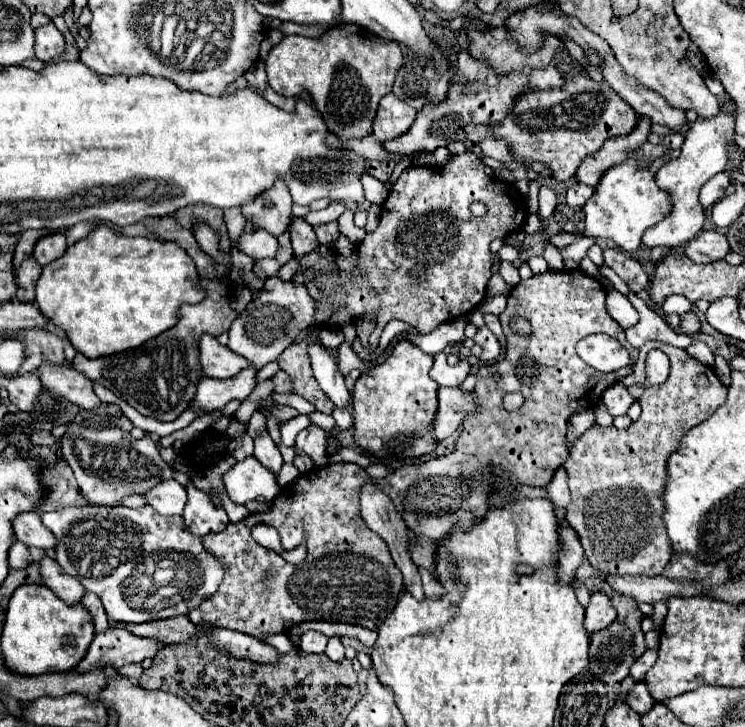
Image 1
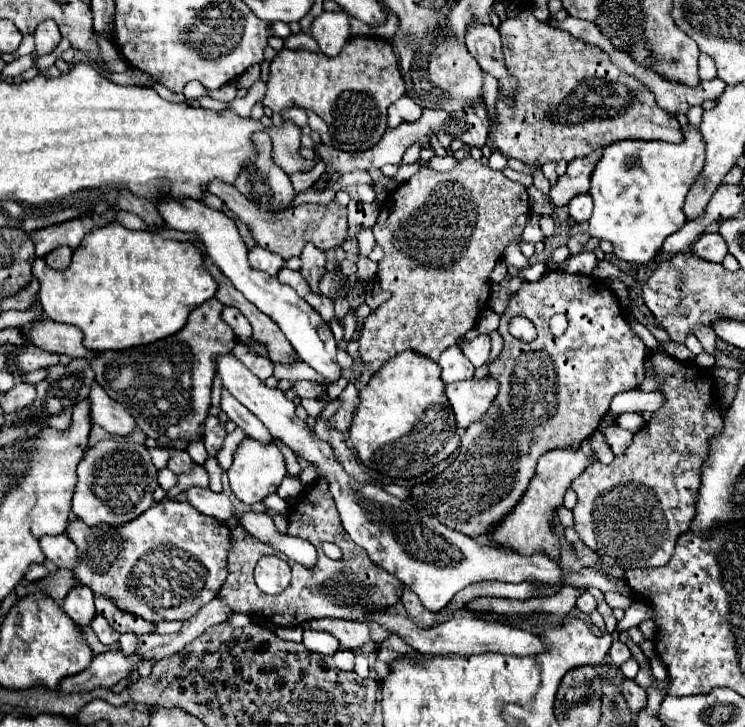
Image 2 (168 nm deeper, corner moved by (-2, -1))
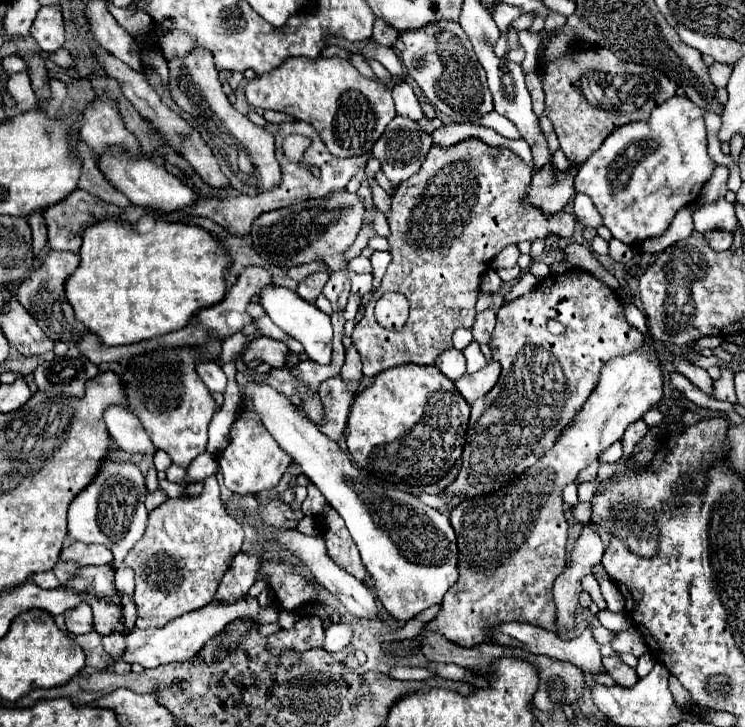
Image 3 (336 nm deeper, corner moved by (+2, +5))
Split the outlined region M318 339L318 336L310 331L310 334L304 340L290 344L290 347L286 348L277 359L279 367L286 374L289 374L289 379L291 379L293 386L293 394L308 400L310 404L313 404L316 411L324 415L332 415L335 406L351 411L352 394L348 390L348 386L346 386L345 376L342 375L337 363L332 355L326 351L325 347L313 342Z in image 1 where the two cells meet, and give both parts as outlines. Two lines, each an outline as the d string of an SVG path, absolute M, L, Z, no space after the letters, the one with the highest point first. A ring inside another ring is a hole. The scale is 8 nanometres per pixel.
M310 331L304 340L290 344L290 347L280 354L277 361L280 369L289 374L293 394L308 400L316 411L324 415L332 415L335 405L319 388L310 363L309 344L318 339L318 336Z
M319 343L309 344L310 363L319 388L338 408L352 410L352 394L346 386L345 376L325 347Z

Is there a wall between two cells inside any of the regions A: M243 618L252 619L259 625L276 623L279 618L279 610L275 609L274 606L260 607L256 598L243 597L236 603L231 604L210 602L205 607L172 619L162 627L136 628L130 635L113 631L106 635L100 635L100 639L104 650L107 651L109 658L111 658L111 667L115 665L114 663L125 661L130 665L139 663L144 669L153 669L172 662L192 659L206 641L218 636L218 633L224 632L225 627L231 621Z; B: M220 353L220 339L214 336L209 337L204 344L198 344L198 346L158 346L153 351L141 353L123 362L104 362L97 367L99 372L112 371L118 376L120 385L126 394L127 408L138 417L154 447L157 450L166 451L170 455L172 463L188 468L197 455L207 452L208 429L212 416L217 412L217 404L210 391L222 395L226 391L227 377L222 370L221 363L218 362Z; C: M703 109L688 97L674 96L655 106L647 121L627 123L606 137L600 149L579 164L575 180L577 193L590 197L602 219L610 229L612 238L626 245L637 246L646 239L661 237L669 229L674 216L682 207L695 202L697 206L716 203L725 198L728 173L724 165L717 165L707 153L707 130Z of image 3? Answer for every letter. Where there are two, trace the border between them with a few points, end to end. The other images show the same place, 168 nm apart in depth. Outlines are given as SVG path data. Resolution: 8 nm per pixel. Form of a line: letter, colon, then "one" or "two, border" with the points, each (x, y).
A: two, border (125, 635), (125, 648), (116, 657), (111, 658)
B: two, border (217, 360), (208, 360), (203, 357), (196, 364), (195, 368), (199, 378), (210, 390)
C: two, border (717, 165), (709, 179), (701, 187), (700, 192), (694, 199), (695, 201)

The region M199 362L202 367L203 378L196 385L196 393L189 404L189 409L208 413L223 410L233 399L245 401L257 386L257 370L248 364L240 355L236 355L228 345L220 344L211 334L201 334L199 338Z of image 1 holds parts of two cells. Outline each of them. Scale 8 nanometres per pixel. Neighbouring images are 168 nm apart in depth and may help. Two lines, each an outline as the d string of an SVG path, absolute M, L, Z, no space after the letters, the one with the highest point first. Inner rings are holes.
M211 334L200 335L198 349L199 362L206 377L233 378L248 365L244 357L236 355L228 345L220 344Z
M247 365L233 378L224 380L210 378L203 375L196 385L196 393L189 404L189 409L208 413L216 410L223 410L233 399L245 401L257 386L257 370Z

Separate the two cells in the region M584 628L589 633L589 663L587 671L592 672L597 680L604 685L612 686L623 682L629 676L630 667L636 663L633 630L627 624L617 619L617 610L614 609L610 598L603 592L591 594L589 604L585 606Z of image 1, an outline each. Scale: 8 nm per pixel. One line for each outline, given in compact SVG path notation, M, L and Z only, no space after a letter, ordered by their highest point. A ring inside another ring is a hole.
M603 592L591 594L589 604L585 606L584 628L588 633L607 628L617 619L617 610L614 609L610 598Z
M616 619L607 628L589 633L587 671L604 685L623 682L636 660L633 630L627 624Z

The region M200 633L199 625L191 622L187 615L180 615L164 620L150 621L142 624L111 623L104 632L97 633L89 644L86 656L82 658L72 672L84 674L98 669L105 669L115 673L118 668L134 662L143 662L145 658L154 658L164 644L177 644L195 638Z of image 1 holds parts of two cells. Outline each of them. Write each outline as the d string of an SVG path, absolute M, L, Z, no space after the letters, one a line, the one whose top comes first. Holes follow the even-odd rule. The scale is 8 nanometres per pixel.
M180 615L164 620L142 624L111 623L115 628L122 628L128 633L140 637L155 638L163 644L177 644L195 638L200 633L199 625L191 622L187 615Z
M110 625L104 632L93 637L86 656L71 671L84 674L98 669L110 671L109 668L112 668L111 671L115 673L126 664L154 658L163 645L155 638L136 636Z

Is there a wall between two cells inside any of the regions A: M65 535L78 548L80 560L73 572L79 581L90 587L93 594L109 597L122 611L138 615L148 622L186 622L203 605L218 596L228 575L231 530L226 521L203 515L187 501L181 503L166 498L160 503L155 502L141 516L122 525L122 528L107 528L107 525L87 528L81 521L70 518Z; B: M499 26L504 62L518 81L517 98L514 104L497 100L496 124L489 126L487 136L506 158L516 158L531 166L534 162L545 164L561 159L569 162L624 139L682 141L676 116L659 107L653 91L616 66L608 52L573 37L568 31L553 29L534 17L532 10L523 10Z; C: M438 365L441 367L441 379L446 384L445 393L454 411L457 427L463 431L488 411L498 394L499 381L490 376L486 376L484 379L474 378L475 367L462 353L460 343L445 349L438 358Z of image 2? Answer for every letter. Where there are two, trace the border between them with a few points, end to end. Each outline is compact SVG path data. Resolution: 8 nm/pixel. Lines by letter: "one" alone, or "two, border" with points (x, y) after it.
A: one
B: one
C: two, border (473, 378), (459, 380), (446, 384)

